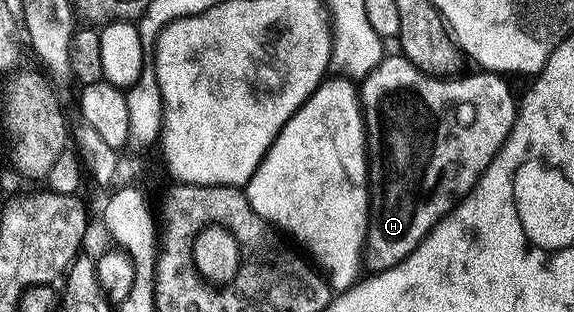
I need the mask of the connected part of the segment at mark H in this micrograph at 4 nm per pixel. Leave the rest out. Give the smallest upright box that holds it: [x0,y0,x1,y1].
[358,53,518,268]

